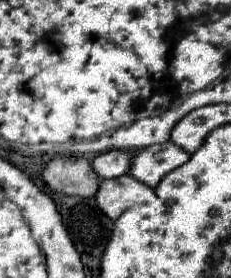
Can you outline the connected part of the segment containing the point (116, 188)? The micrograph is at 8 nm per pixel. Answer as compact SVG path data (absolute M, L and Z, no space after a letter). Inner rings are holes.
M123 175L117 179L103 179L97 193L99 207L113 221L119 219L119 215L125 209L137 203L151 203L153 199L155 191L131 175Z

